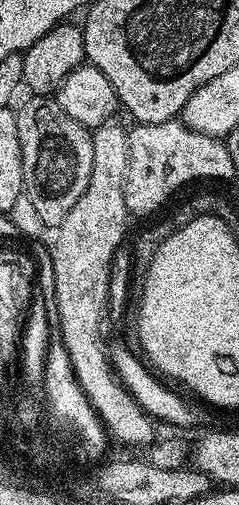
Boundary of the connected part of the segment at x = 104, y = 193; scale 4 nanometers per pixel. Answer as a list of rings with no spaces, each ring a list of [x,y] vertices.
[[[107,123],[92,133],[92,179],[88,179],[88,189],[76,207],[64,215],[64,219],[56,226],[58,233],[54,237],[54,245],[50,249],[50,258],[54,268],[56,283],[56,307],[60,307],[60,331],[64,335],[64,347],[68,347],[68,359],[72,359],[72,367],[84,395],[92,403],[111,438],[119,437],[126,445],[149,446],[155,440],[155,422],[139,407],[122,382],[114,375],[110,365],[107,338],[102,338],[102,324],[108,321],[110,304],[110,265],[118,249],[127,240],[126,237],[126,176],[128,175],[128,139],[127,130],[115,123]]]

